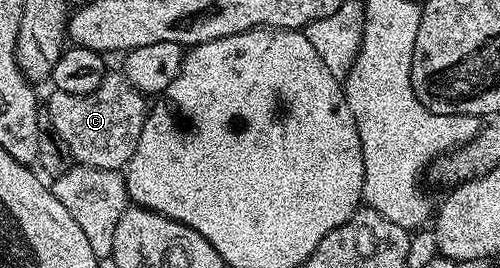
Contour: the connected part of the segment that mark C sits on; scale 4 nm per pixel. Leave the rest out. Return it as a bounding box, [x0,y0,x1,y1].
[45,77,149,171]

